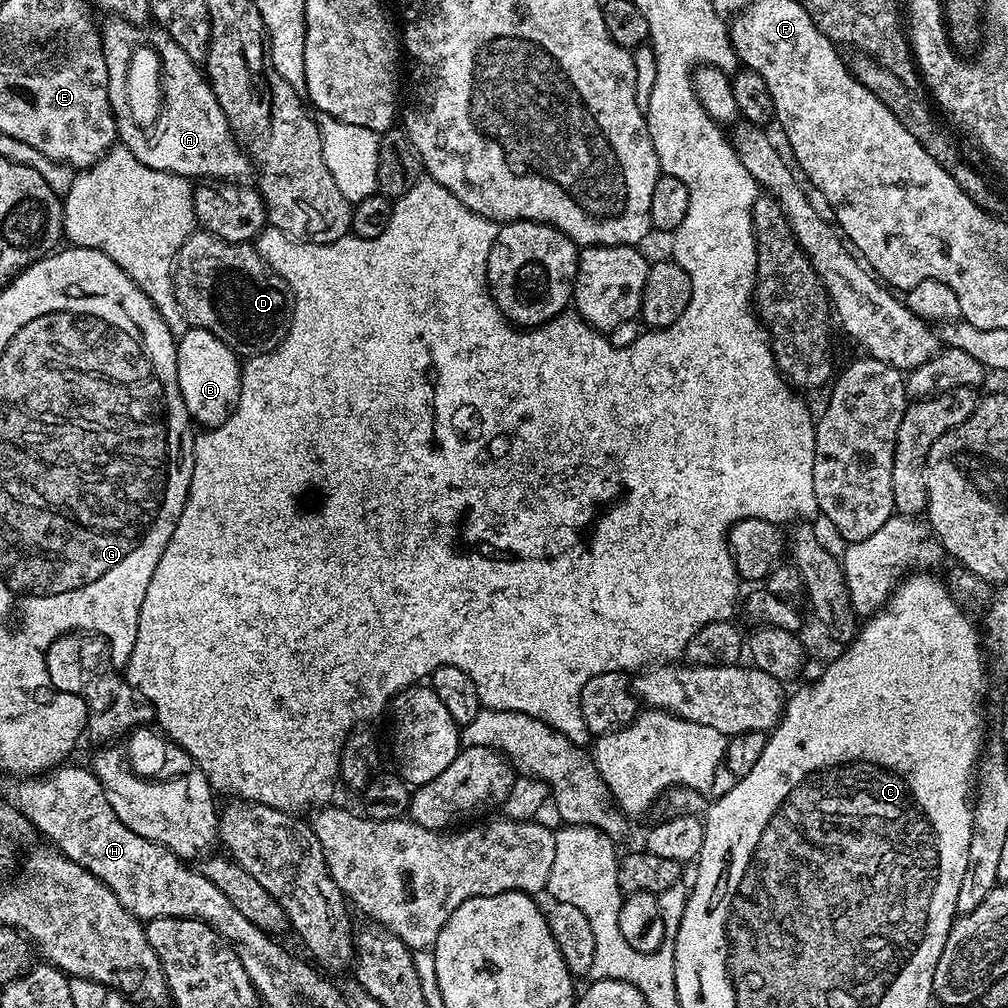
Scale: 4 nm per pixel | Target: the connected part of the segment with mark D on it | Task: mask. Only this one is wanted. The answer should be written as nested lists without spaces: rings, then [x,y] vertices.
[[[203,230],[193,232],[190,238],[186,238],[176,256],[172,285],[185,325],[214,334],[241,358],[272,352],[286,338],[292,321],[292,292],[285,280],[256,253],[251,243],[235,244]]]

